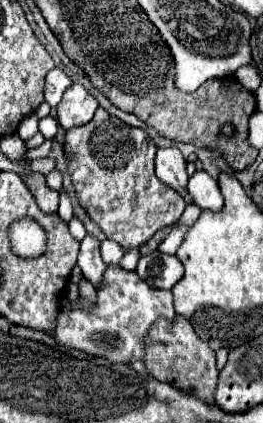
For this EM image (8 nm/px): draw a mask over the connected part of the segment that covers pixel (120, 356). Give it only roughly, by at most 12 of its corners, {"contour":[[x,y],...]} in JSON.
{"contour":[[109,265],[97,305],[51,333],[61,345],[129,363],[171,291]]}

